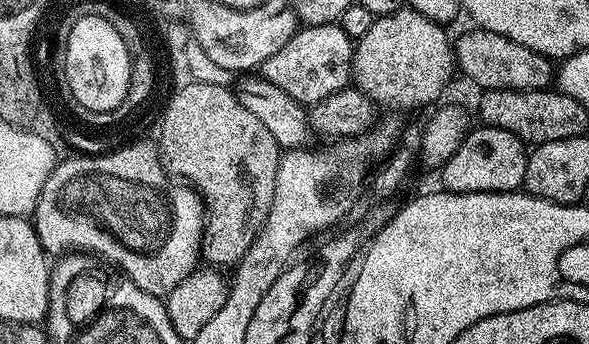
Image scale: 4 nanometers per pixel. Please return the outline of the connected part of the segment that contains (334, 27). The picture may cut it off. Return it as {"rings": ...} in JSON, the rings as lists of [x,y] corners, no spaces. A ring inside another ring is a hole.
{"rings":[[[325,23],[322,26],[304,26],[293,35],[291,41],[287,43],[274,57],[271,57],[261,66],[262,78],[282,91],[302,105],[316,105],[326,101],[332,95],[346,90],[353,79],[353,41],[340,24]]]}

